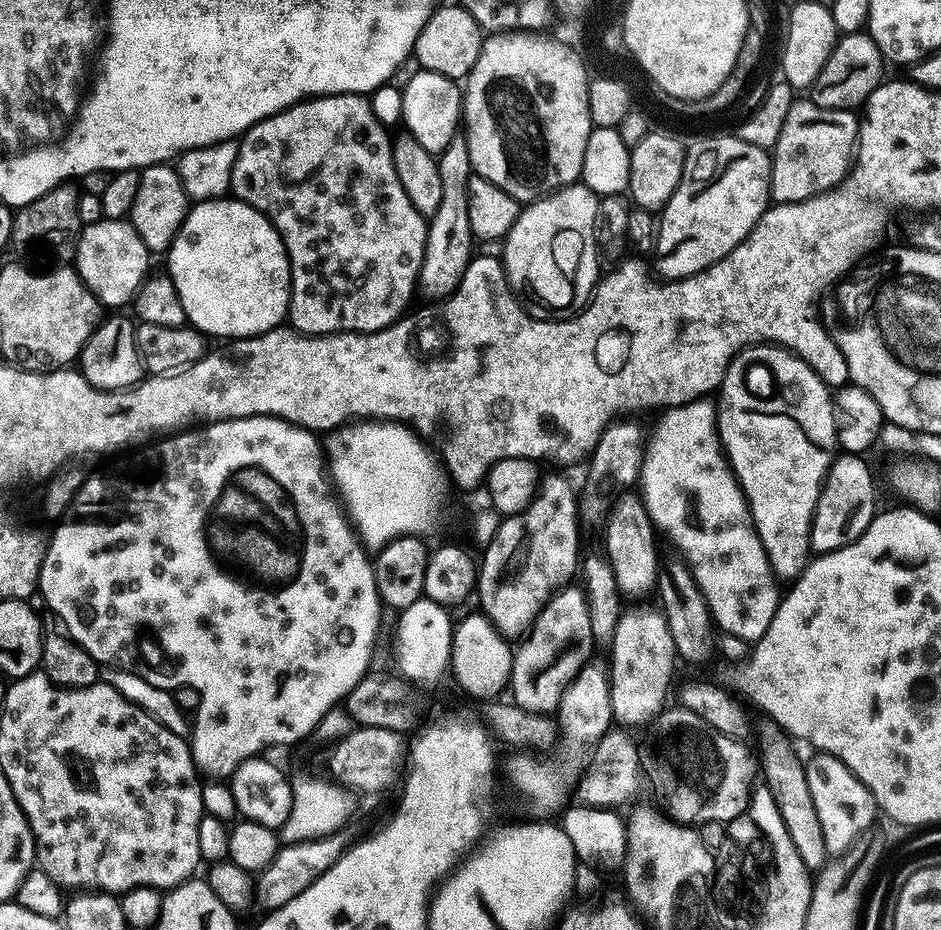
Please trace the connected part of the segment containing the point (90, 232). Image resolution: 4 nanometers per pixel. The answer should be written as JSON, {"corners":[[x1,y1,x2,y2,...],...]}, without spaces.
{"corners":[[101,218,93,224,85,224,80,229,80,235,75,241,76,261,74,267,84,280,84,285,96,295,101,305,112,310,120,310,123,304,131,305,136,293,143,287,144,281,150,275,148,247,127,220,109,220]]}

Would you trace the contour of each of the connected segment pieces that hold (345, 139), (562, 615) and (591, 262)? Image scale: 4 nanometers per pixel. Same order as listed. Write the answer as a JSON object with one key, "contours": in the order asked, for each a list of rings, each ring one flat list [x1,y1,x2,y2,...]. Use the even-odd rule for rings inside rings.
{"contours":[[[334,92,326,96,305,98,272,116,259,120,247,132,239,137,240,149,232,171,231,195,244,200,257,208,261,214,278,230,284,248,288,252,288,261,292,267,292,297,288,303,287,319,291,327,309,336,327,336,333,332,377,332,395,324,405,315,412,295,418,292,420,271,424,265,424,251,428,241,428,224,422,213,406,198,402,182,398,182,396,163,392,161,393,141,388,141,385,125,376,117,371,99,359,92]],[[579,585,564,586,560,598,552,594,550,599,554,604,542,607,527,633,528,638,513,655,508,683,509,689,512,688,511,699,517,707,528,712,548,714,559,707,563,689,558,683,565,683,576,675,586,658,583,654,588,650,587,641,593,639,587,595],[574,643,577,646,570,647]],[[584,183,569,184,551,196,531,201,502,241,502,267,509,284,549,308,553,317,567,318,579,312,592,299,602,275,594,238,599,205,596,193]]]}

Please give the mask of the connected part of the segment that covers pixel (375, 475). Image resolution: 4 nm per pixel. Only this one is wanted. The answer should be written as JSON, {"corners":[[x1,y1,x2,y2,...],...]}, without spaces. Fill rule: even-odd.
{"corners":[[356,422,351,426,341,426,327,433,326,458,330,463,335,485,344,491,342,498,346,503,347,513,361,541,372,550,403,535,400,528,406,526,414,515,414,495,418,490,429,488,432,468,437,465,433,453,424,441,411,428,399,422]]}

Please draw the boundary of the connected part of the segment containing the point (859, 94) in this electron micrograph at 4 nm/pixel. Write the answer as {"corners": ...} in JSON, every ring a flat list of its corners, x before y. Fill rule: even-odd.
{"corners":[[861,30,841,35,837,39,830,58,826,58,826,66,822,66,818,78,812,84,810,98,824,108,845,107,850,110,856,106,854,104,857,104,857,106,863,105,871,92,885,79,884,64,886,65,885,57,880,55,879,46,872,41,872,37,868,35,867,31]]}

